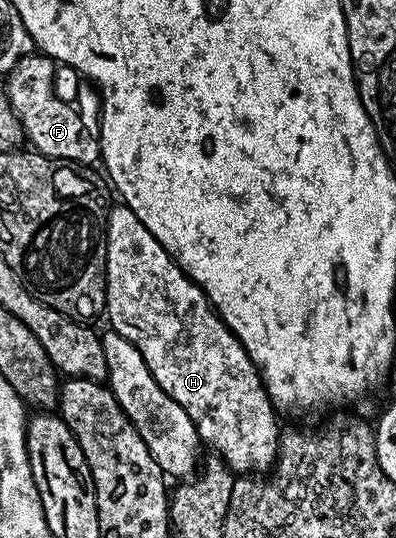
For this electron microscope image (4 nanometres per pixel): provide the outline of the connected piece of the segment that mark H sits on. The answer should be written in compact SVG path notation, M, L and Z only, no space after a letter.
M125 204L111 205L106 215L106 309L104 314L105 317L110 317L109 329L124 336L124 340L132 340L132 344L140 348L140 356L144 356L144 364L148 364L148 372L152 372L156 384L160 384L160 388L164 388L164 392L168 392L168 396L172 396L172 400L176 400L176 404L180 404L180 408L188 412L192 424L198 430L199 439L205 445L207 442L214 449L211 451L221 458L235 475L246 476L251 472L266 472L273 467L278 460L280 429L278 430L277 416L279 415L276 413L274 403L270 401L265 384L262 383L262 375L258 373L258 367L254 365L254 361L248 356L248 352L240 344L237 336L223 324L221 316L214 311L204 291L179 268L173 256L162 247L160 240L156 240L156 236L152 236L152 232L148 232L148 228L140 224L136 212L132 212L132 208L128 208Z

